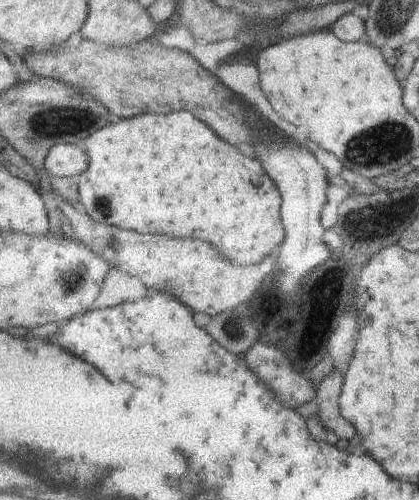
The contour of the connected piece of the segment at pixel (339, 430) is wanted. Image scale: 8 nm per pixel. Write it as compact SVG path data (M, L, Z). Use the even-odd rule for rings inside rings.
M334 370L330 376L326 376L317 387L317 397L315 403L318 409L318 420L324 429L333 431L340 442L344 439L352 439L356 437L356 427L350 425L340 411L340 400L343 385L345 382L345 374Z

